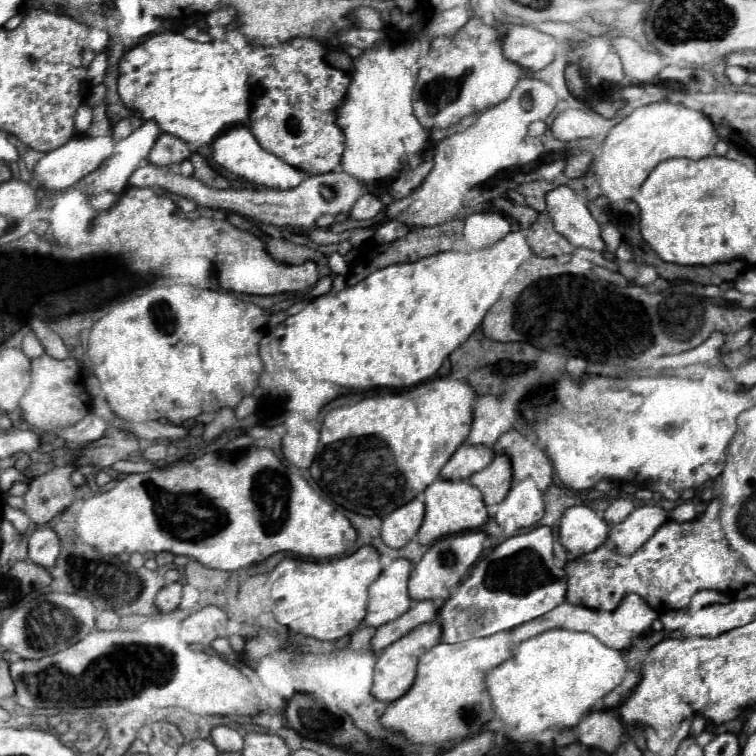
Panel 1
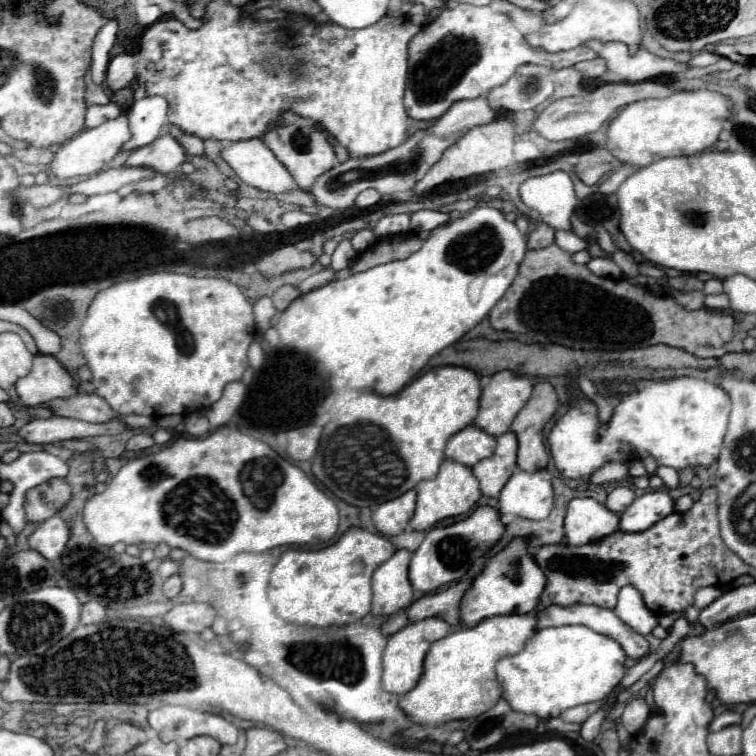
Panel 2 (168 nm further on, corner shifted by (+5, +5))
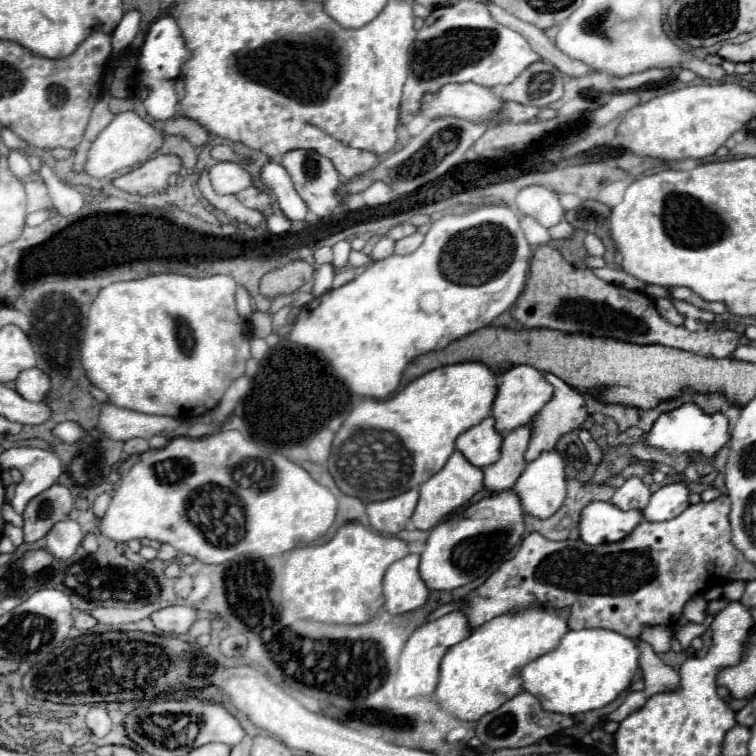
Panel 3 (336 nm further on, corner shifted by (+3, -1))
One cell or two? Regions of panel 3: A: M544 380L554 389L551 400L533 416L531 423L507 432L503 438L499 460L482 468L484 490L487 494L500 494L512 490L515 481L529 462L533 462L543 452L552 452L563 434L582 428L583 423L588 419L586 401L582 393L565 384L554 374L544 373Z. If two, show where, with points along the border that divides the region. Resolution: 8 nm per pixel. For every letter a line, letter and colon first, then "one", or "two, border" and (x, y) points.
A: two, border (528, 424), (529, 439), (523, 455), (527, 463)

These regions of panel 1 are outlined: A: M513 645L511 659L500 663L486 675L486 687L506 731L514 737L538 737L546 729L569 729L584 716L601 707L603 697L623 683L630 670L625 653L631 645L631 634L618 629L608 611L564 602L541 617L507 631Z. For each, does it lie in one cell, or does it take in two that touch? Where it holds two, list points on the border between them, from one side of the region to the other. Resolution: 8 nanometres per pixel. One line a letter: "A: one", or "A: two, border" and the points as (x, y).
A: two, border (514, 647), (522, 640), (549, 628), (566, 628), (590, 632), (608, 646), (624, 651)

